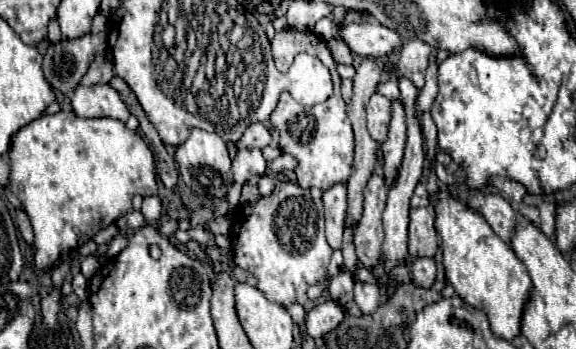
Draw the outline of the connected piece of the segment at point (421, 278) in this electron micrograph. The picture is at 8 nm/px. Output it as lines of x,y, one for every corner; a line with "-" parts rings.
427,257
413,259
411,279
421,287
431,287
435,283
435,261
427,259

